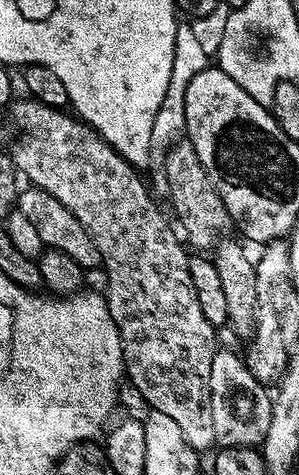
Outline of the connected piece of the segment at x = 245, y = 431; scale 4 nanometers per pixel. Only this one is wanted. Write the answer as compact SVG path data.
M217 348L214 355L214 363L210 363L210 416L214 422L214 439L216 445L229 449L230 447L246 447L255 449L263 446L266 439L266 431L270 428L272 418L273 394L268 393L269 386L265 382L254 379L250 375L247 362L232 349Z

